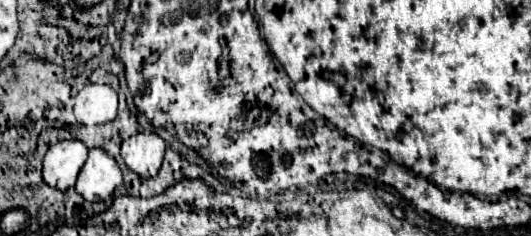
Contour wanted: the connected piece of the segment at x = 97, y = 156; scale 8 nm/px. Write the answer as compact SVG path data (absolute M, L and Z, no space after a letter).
M91 149L89 159L85 161L75 189L87 201L101 201L113 195L115 187L123 183L121 169L117 161L105 149Z

